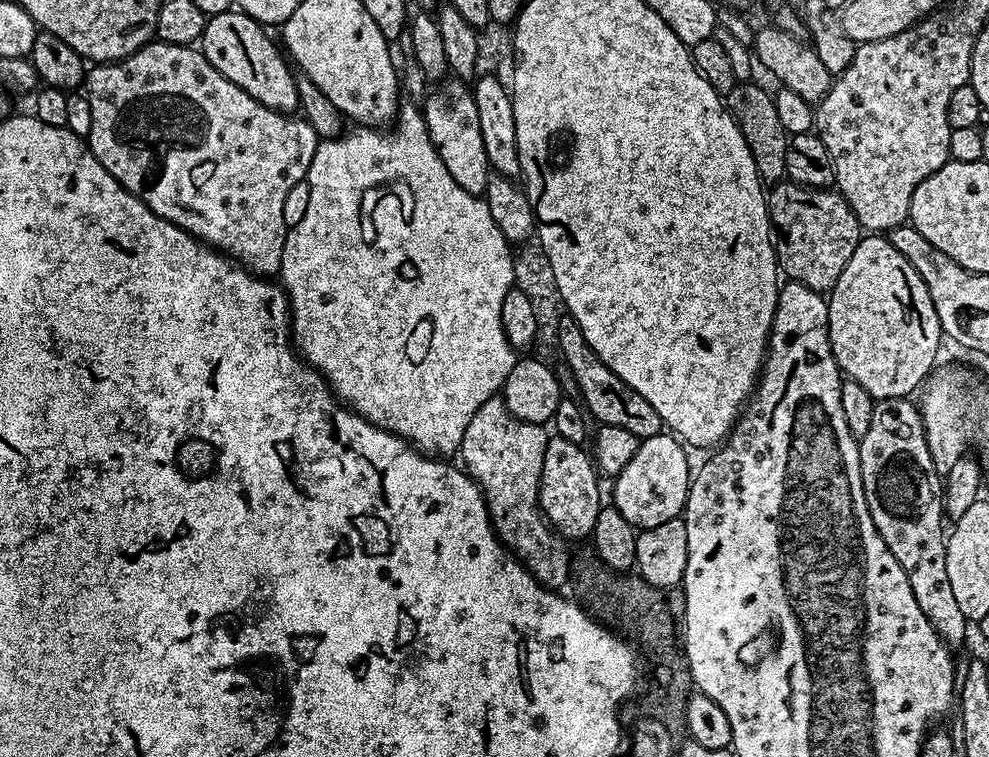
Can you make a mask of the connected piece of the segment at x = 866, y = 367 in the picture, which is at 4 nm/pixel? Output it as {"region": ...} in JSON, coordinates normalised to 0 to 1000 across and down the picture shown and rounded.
{"region":[[[878,309],[870,316],[868,325],[863,330],[863,336],[859,336],[859,346],[855,346],[855,357],[851,357],[851,362],[847,362],[847,373],[841,380],[836,398],[837,445],[841,453],[841,466],[845,474],[845,482],[847,482],[850,493],[856,501],[872,509],[876,514],[876,520],[880,520],[883,528],[921,524],[923,522],[921,518],[926,511],[927,517],[935,506],[936,499],[942,495],[948,481],[946,469],[950,465],[950,449],[952,450],[950,427],[948,425],[948,415],[944,410],[944,399],[940,399],[940,388],[936,383],[936,373],[932,373],[928,357],[924,357],[924,351],[920,351],[920,346],[916,341],[912,341],[912,336],[908,336],[908,330],[904,330],[904,325],[893,310]]]}

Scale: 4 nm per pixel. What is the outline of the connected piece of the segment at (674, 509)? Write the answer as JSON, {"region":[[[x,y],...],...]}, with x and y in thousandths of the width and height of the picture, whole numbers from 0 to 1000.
{"region":[[[683,575],[652,576],[645,594],[641,594],[641,605],[637,605],[633,621],[622,629],[618,664],[640,697],[669,695],[669,690],[683,687],[691,678],[698,638],[696,602],[692,596],[693,588]]]}

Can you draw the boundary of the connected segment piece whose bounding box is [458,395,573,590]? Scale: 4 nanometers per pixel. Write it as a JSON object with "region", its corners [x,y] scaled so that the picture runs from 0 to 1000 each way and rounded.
{"region":[[[505,522],[496,523],[487,536],[483,536],[483,547],[475,552],[475,563],[471,563],[471,573],[465,585],[463,598],[467,605],[468,617],[474,629],[485,641],[489,654],[489,667],[493,671],[493,683],[497,686],[497,699],[511,724],[517,727],[522,738],[533,750],[536,760],[545,766],[551,777],[566,779],[575,770],[578,754],[579,731],[574,729],[575,715],[571,713],[553,687],[546,674],[546,633],[548,631],[548,610],[552,600],[556,576],[551,561],[528,557],[516,547],[509,527]]]}

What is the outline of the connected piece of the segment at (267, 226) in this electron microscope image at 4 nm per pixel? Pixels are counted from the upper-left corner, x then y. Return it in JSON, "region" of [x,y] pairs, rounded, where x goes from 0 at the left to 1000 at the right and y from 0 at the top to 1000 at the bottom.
{"region":[[[151,55],[125,79],[101,82],[94,90],[87,100],[93,157],[87,189],[95,209],[156,283],[225,333],[244,354],[264,367],[278,366],[293,300],[287,292],[291,258],[308,242],[322,189],[310,159],[265,140],[216,92],[198,61]]]}

